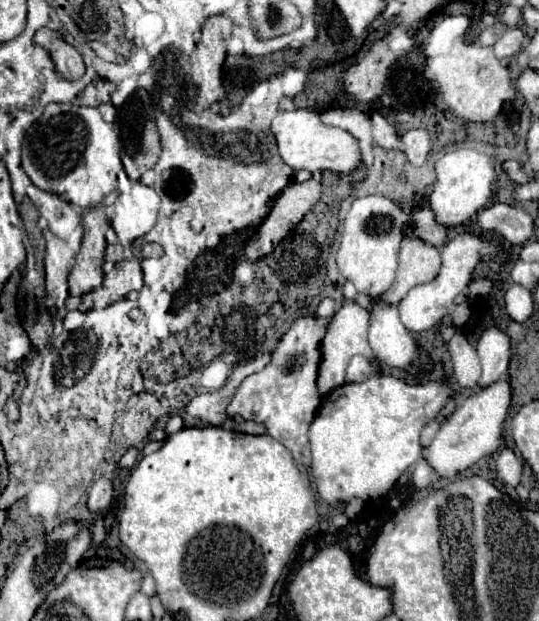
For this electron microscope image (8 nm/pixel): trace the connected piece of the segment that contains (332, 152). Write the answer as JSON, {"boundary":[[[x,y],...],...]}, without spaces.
{"boundary":[[[311,109],[279,111],[277,117],[271,121],[271,131],[275,135],[281,159],[295,171],[307,169],[313,173],[331,169],[333,173],[351,173],[361,163],[357,139],[343,129],[323,125],[319,115]]]}

